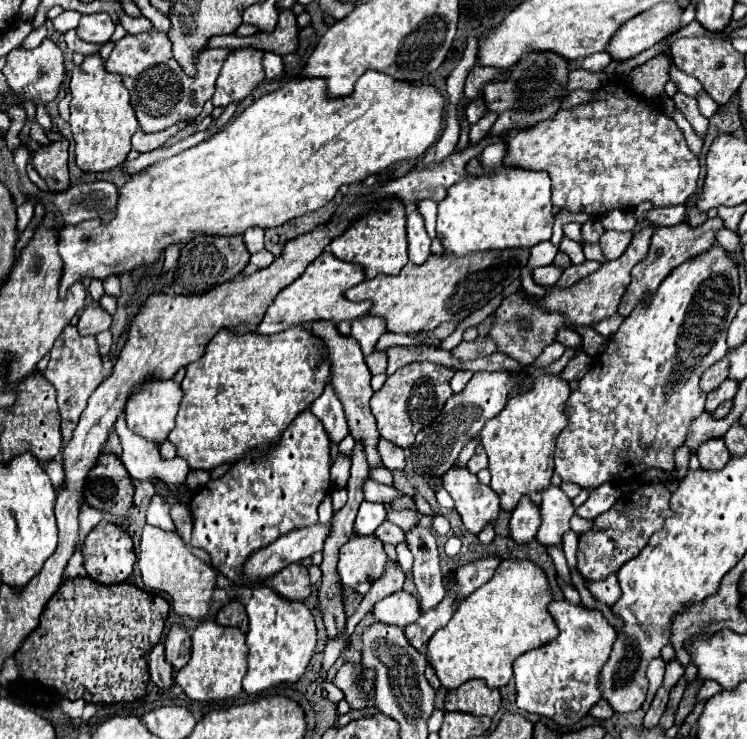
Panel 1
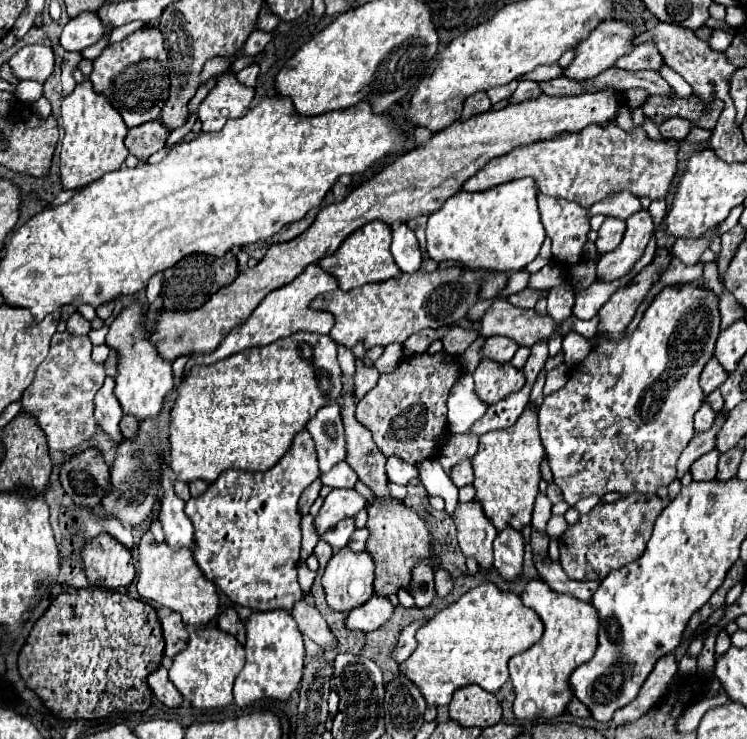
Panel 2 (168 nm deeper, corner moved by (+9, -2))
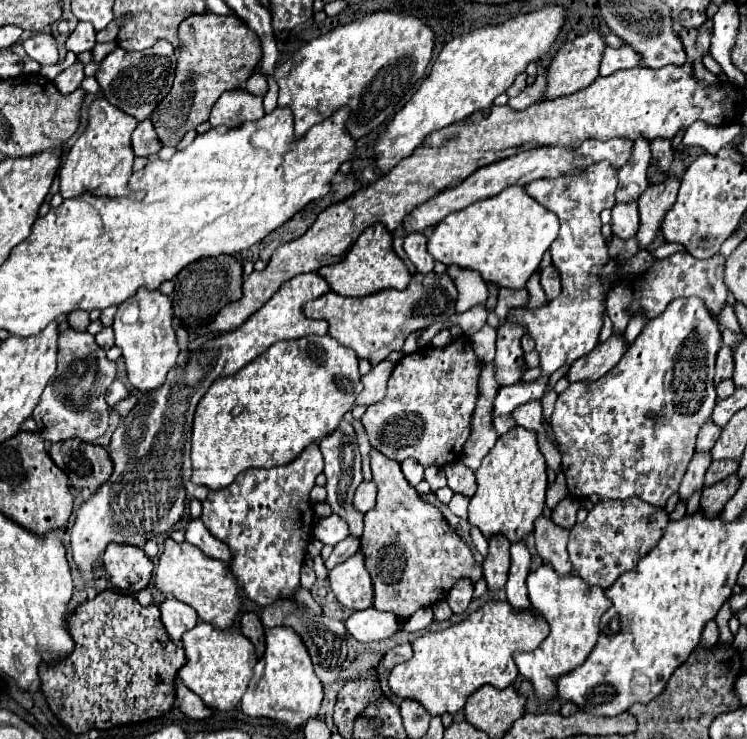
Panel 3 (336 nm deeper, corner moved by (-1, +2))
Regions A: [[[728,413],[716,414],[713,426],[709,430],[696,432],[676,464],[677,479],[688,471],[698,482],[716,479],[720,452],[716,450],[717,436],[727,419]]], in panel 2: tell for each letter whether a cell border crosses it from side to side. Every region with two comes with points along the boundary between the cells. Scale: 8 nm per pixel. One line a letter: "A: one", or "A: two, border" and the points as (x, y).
A: two, border (715, 449), (713, 448), (703, 453), (689, 467), (690, 470)

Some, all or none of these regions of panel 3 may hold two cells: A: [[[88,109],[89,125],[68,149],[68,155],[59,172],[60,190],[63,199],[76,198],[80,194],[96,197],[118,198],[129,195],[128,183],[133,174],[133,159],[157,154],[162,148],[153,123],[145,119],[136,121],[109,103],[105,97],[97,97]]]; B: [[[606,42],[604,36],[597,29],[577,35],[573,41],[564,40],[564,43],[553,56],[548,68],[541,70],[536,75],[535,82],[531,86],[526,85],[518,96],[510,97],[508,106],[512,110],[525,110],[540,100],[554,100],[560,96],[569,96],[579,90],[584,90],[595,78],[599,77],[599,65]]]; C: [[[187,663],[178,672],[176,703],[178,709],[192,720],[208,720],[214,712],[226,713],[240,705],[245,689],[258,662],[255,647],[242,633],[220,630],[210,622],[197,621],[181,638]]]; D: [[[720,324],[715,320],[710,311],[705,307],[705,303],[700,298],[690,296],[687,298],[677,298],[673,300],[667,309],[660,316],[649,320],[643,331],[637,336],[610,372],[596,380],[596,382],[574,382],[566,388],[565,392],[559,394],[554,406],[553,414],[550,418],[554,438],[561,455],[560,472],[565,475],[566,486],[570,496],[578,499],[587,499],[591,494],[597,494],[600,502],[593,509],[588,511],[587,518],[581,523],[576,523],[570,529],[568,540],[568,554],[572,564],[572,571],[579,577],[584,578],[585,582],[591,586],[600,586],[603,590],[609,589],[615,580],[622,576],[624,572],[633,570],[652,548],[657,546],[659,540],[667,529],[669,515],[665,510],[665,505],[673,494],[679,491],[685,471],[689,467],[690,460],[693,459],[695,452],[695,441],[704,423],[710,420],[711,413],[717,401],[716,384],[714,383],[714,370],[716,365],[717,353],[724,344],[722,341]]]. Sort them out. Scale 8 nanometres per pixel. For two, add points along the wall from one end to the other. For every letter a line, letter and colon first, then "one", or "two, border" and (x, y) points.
A: two, border (138, 122), (130, 135), (130, 147), (136, 156)
B: two, border (545, 70), (546, 85), (541, 99)
C: two, border (178, 679), (208, 707), (215, 711)
D: two, border (600, 500), (617, 500), (636, 496), (664, 509)

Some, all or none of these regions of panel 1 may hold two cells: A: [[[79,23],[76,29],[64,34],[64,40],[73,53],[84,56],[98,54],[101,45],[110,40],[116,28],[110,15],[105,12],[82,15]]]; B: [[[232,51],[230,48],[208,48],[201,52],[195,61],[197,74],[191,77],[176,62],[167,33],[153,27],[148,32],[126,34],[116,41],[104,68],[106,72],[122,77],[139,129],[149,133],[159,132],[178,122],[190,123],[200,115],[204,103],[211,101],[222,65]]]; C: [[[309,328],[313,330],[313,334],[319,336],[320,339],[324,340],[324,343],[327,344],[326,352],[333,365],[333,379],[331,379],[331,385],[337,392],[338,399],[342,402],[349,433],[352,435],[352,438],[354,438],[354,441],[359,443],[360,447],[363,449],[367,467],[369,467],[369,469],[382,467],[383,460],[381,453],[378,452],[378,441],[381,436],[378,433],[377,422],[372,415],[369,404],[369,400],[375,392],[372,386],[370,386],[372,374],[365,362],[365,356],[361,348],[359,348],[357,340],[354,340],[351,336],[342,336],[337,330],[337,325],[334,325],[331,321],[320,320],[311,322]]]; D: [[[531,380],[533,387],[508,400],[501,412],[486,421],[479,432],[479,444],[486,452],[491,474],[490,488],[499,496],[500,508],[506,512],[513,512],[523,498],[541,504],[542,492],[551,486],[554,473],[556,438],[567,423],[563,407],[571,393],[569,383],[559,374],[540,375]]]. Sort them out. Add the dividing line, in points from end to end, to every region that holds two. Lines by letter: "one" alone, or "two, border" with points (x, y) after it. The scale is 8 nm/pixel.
A: two, border (75, 29), (75, 33), (79, 38), (86, 42), (100, 45)
B: one
C: one
D: one

